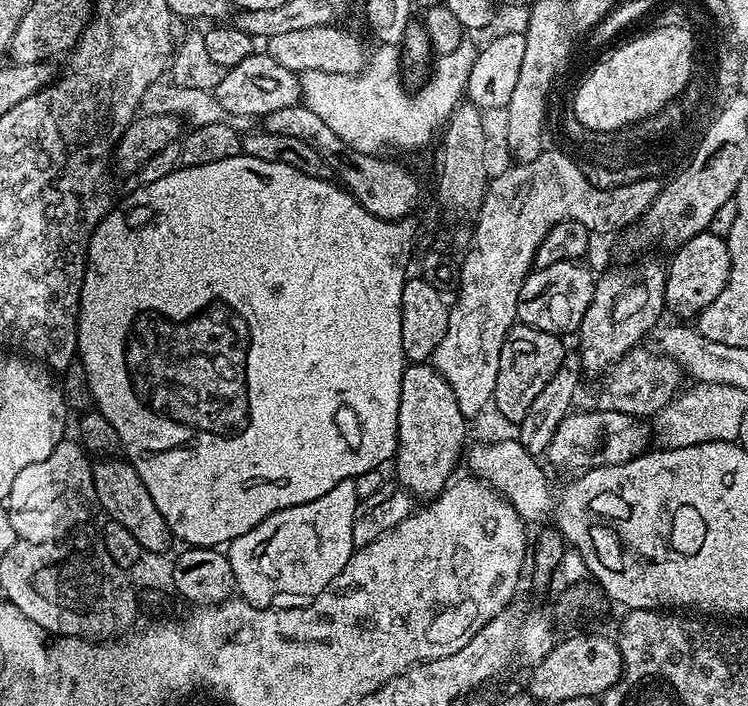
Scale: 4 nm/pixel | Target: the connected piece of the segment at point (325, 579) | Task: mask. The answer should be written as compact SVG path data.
M355 479L343 480L322 498L278 510L232 541L226 551L230 570L234 570L236 592L261 606L271 605L275 596L311 598L325 592L353 554L357 503Z

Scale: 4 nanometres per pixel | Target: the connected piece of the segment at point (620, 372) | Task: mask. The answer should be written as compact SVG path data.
M648 346L631 348L617 364L603 373L596 400L606 412L621 412L637 418L652 418L681 391L682 369L675 361Z

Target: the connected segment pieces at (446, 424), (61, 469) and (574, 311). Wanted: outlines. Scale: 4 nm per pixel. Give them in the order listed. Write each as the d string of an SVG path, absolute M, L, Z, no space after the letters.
M428 362L409 363L402 374L400 405L396 411L398 438L394 464L399 487L408 489L416 498L439 496L453 479L456 463L459 460L461 463L468 424L462 410L458 410L458 398L454 398L450 382L442 378L438 369Z
M75 439L72 440L61 440L58 446L54 446L50 458L42 458L42 462L26 466L26 470L14 478L6 507L10 514L10 526L14 526L19 539L30 542L61 539L77 526L83 525L80 523L94 508L96 491L92 481L92 464L85 449Z
M579 261L556 262L553 266L533 269L519 291L517 317L521 323L559 336L575 333L585 317L586 307L593 300L595 275Z

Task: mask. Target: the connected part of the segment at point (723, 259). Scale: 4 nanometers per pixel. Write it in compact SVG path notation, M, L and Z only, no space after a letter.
M709 230L699 232L694 238L679 245L676 252L666 264L666 275L664 277L664 302L669 313L673 312L676 318L689 316L695 318L700 311L710 302L722 294L726 282L730 278L730 254L728 253L728 242L723 235L715 236L715 231Z

